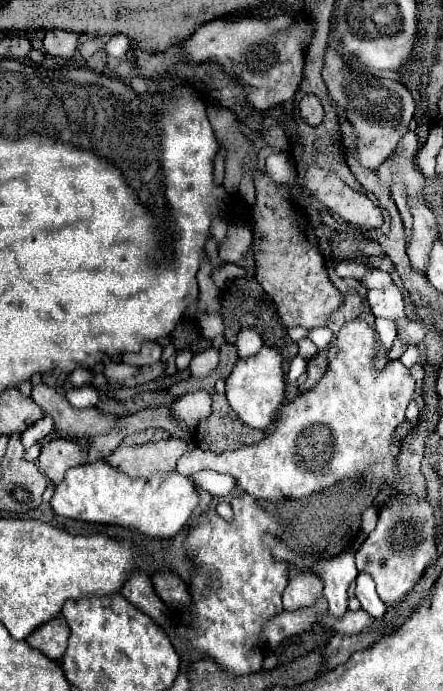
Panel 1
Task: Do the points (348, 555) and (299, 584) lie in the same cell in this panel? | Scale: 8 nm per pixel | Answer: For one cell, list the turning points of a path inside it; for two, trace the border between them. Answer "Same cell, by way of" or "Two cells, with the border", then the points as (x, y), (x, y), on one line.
Two cells, with the border (311, 569), (312, 571), (317, 573), (324, 582), (325, 589), (323, 590), (323, 596)

